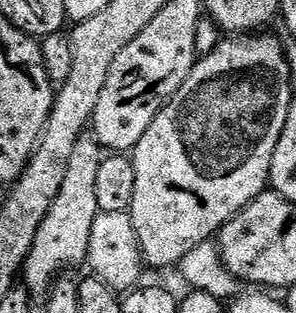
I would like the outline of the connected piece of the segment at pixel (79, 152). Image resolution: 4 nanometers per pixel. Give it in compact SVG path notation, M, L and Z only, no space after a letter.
M85 134L77 146L73 146L65 182L61 182L61 190L57 190L57 198L53 206L49 206L49 214L45 214L45 222L41 222L37 238L33 238L33 250L29 250L27 261L23 264L21 280L32 297L46 297L52 285L64 274L70 273L67 272L70 268L87 264L89 234L93 234L93 222L100 213L97 206L97 170L101 170L104 158L104 149L94 135Z

